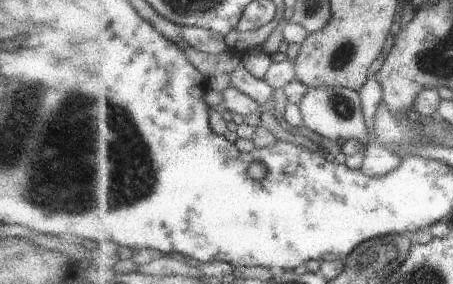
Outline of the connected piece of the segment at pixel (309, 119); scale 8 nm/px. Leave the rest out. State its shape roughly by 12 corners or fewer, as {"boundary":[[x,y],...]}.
{"boundary":[[309,88],[305,125],[334,142],[368,142],[357,90]]}

